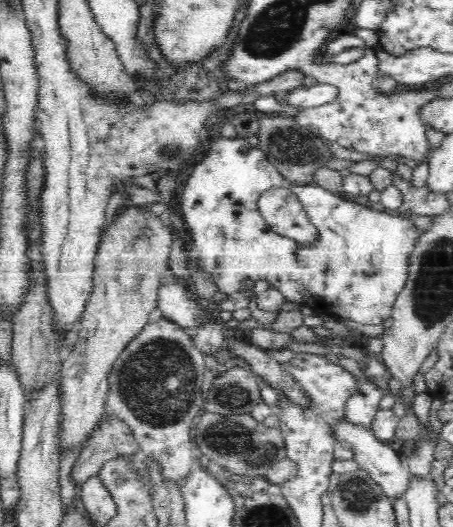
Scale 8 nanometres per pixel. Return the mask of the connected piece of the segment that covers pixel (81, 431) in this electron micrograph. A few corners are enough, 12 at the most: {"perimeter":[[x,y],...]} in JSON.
{"perimeter":[[144,205],[101,228],[57,389],[59,460],[106,414],[148,326],[174,229]]}

